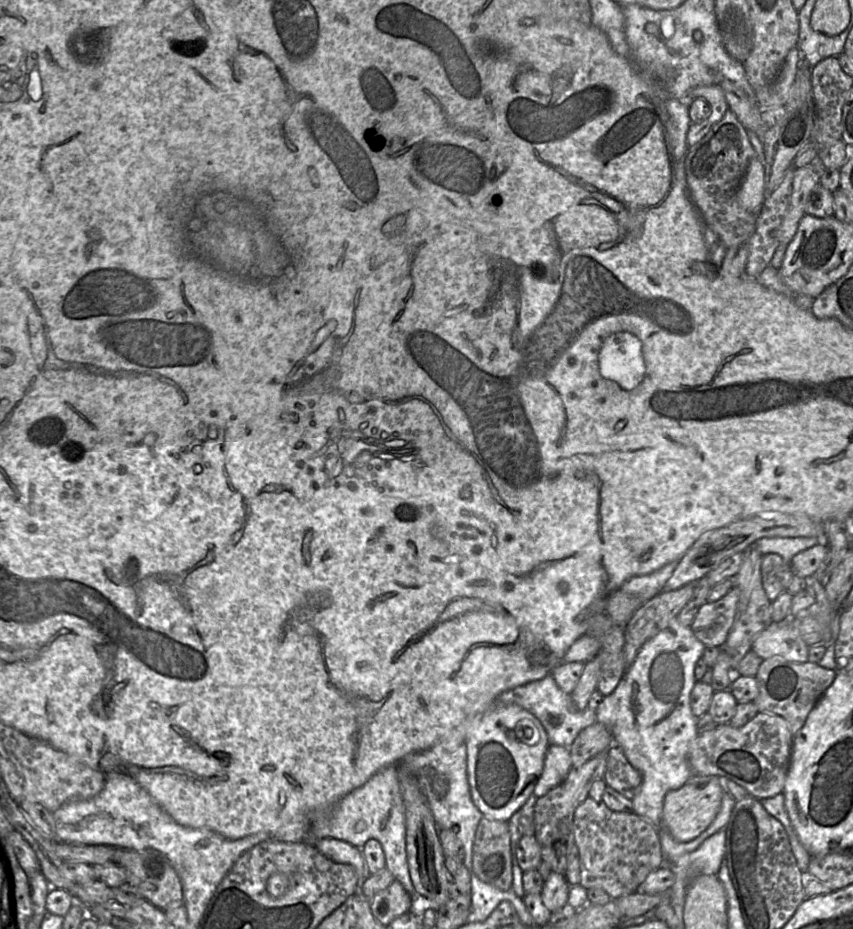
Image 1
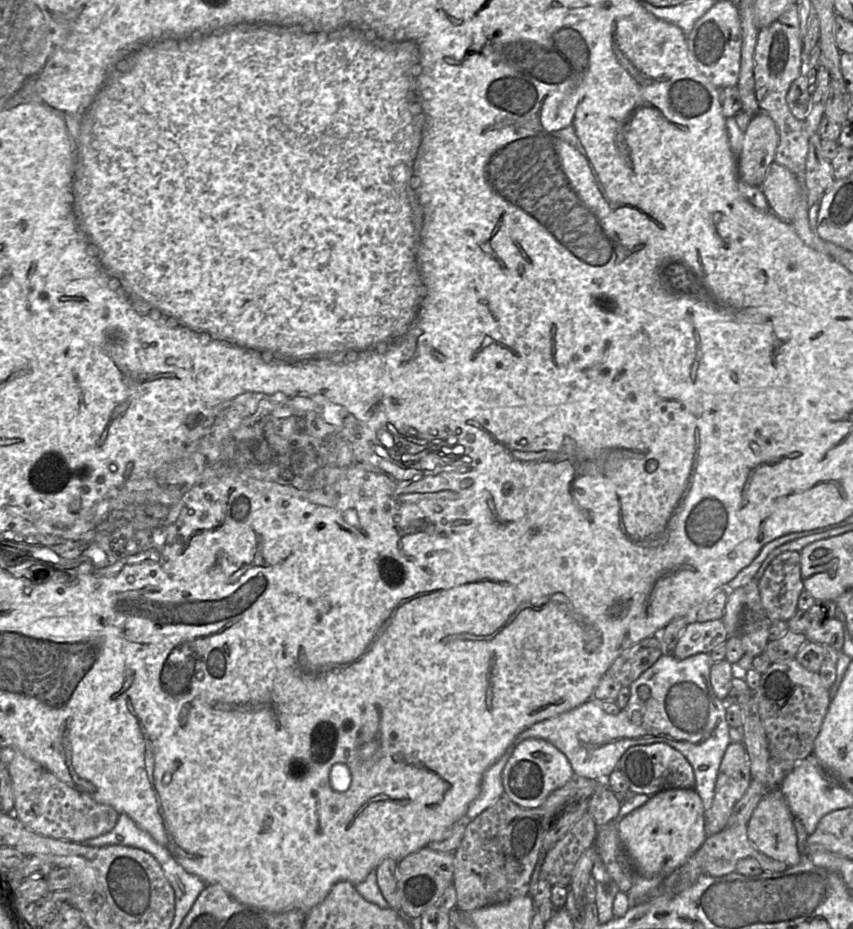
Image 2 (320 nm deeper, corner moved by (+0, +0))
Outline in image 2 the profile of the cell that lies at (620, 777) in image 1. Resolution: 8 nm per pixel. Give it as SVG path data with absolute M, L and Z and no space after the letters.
M658 742L630 747L620 758L616 769L626 776L629 782L629 792L633 794L653 796L659 792L670 789L695 789L695 776L691 764L679 751L667 743Z

